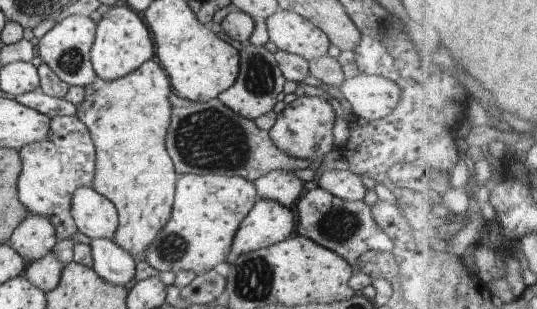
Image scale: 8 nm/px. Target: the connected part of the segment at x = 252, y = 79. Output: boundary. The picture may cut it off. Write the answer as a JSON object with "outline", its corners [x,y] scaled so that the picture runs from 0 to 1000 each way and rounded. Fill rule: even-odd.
{"outline":[[[458,133],[445,162],[447,220],[439,265],[412,298],[404,320],[426,353],[441,362],[462,388],[477,388],[488,369],[499,369],[518,324],[518,304],[527,294],[529,243],[518,214],[510,178],[486,146],[473,146]]]}

